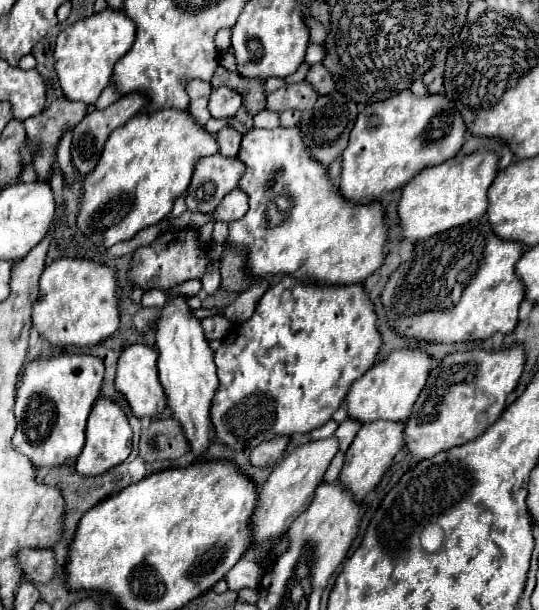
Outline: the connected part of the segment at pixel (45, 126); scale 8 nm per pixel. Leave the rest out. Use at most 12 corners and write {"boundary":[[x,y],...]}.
{"boundary":[[54,102],[24,122],[42,146],[34,168],[48,180],[54,148],[66,128],[86,116],[82,102]]}

